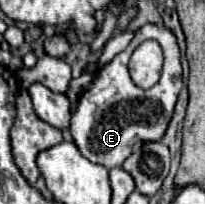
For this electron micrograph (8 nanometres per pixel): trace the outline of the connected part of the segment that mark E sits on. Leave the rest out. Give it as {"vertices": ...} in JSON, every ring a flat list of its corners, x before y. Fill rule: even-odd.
{"vertices":[[156,24,142,26,134,34,130,46,124,52,120,52,106,68,102,68,96,74,92,88,82,94,78,110,72,114,70,120,74,144,90,162,102,164,108,170,122,166,122,162,144,142,160,140,164,136,180,88,182,88,182,66,180,66,180,50,174,34,168,28,158,28],[148,38,156,40,164,50,164,72,156,86,142,90,132,82,128,74,128,60,132,52]]}

